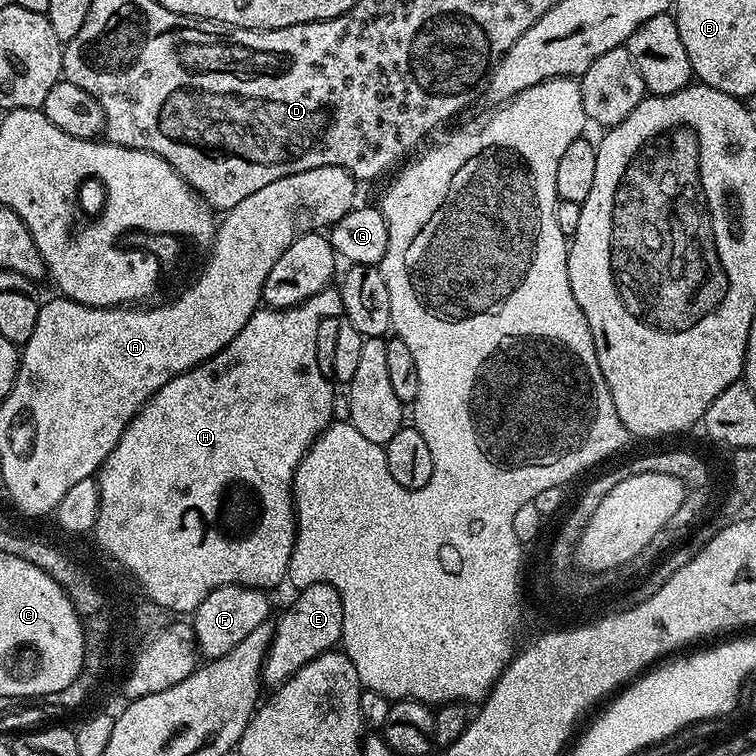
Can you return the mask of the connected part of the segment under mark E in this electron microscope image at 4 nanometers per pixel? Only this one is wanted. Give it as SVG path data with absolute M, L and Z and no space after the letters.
M311 584L295 593L296 601L285 610L276 622L272 636L272 645L268 648L268 657L264 660L265 685L279 686L302 665L319 656L321 652L333 651L341 643L342 634L342 598L338 590L329 584Z

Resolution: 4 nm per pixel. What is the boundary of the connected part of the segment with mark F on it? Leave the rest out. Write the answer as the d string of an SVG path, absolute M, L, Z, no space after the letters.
M227 584L209 594L197 606L190 620L199 655L205 661L222 658L222 654L230 654L230 650L250 634L250 630L258 630L258 626L269 623L272 604L268 596L263 588L247 588L241 584Z

